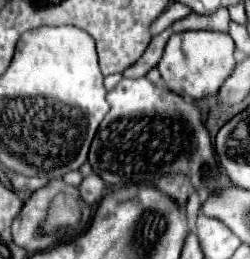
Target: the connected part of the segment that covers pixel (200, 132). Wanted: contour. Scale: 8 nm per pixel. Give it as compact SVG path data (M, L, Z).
M122 78L116 84L116 88L108 92L108 102L110 102L110 112L102 120L102 124L94 136L94 142L90 146L90 156L88 156L92 170L106 184L120 186L120 188L124 188L128 184L152 186L152 180L160 178L160 172L168 172L168 174L190 176L192 188L196 192L206 192L210 196L232 186L226 170L220 166L220 162L214 154L210 134L202 122L202 112L194 100L172 92L166 86L158 86L158 84L150 82L148 78L138 78L138 80Z

